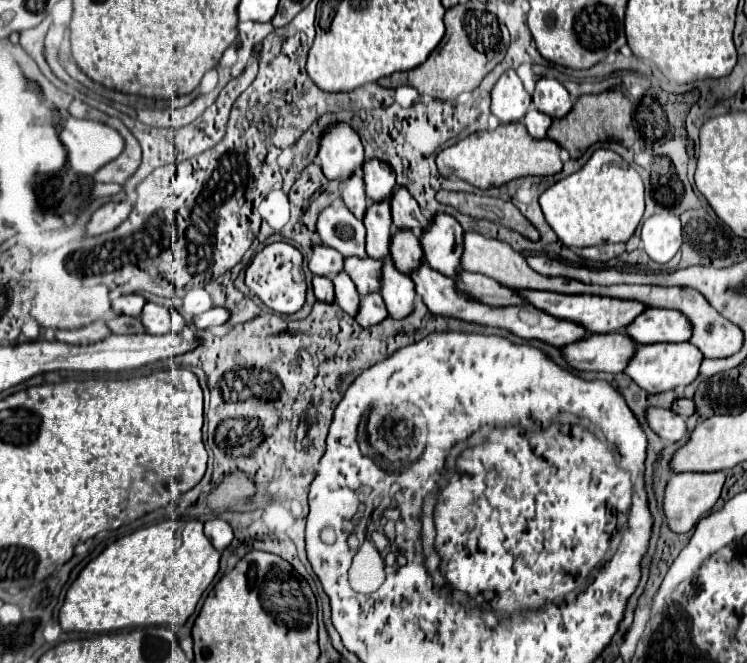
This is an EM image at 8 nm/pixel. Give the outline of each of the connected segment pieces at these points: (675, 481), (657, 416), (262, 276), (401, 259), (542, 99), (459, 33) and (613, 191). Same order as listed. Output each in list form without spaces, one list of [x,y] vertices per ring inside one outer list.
[[[686,471],[686,473],[672,475],[664,493],[664,515],[668,519],[670,529],[674,533],[688,533],[702,519],[702,515],[714,507],[714,503],[720,497],[724,479],[726,479],[724,471],[714,471],[714,473]]]
[[[650,407],[648,409],[648,423],[650,427],[666,441],[676,443],[686,435],[686,419],[676,415],[670,409],[660,409],[660,407]]]
[[[282,241],[266,245],[260,253],[256,253],[252,263],[246,267],[244,283],[272,311],[284,315],[300,311],[302,305],[306,303],[306,279],[302,273],[302,253]]]
[[[396,231],[390,243],[390,257],[398,271],[412,273],[420,265],[420,259],[424,259],[418,237],[412,231]]]
[[[542,77],[536,83],[536,91],[532,95],[534,105],[538,111],[550,115],[550,117],[564,117],[572,109],[572,99],[562,83],[556,79]]]
[[[458,3],[456,7],[448,9],[446,15],[444,15],[446,35],[444,35],[442,43],[432,51],[432,55],[420,67],[416,67],[412,71],[394,73],[390,77],[382,77],[378,81],[378,85],[390,87],[390,89],[400,87],[400,85],[410,85],[420,95],[430,95],[430,97],[442,99],[442,101],[456,101],[460,93],[474,91],[480,85],[480,81],[504,59],[506,49],[510,45],[510,33],[504,31],[500,19],[496,15],[492,17],[490,9],[484,7],[484,5],[476,5],[474,3],[472,39],[470,39],[470,35],[466,31],[464,19],[466,19],[466,5]]]
[[[598,149],[588,163],[540,195],[540,207],[558,239],[568,247],[626,243],[644,215],[644,183],[618,153]]]

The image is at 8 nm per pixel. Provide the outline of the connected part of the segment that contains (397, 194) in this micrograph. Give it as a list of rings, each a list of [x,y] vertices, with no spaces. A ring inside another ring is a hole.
[[[396,187],[396,191],[390,197],[390,211],[392,211],[392,223],[394,227],[408,227],[408,229],[426,229],[428,219],[420,213],[420,207],[416,199],[404,191],[404,187]]]

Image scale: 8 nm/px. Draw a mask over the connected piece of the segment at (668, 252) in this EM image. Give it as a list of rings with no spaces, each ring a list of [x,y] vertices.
[[[658,213],[642,225],[642,245],[656,263],[668,263],[682,245],[682,225],[672,213]]]

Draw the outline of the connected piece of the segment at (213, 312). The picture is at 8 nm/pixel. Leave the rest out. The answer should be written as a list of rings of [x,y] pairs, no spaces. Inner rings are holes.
[[[214,307],[214,309],[208,309],[208,311],[200,313],[200,315],[194,315],[192,323],[194,323],[194,327],[198,327],[198,329],[206,329],[206,327],[212,327],[212,325],[222,325],[222,323],[226,323],[228,317],[230,317],[228,311],[224,311],[224,309],[220,309],[220,307]]]

